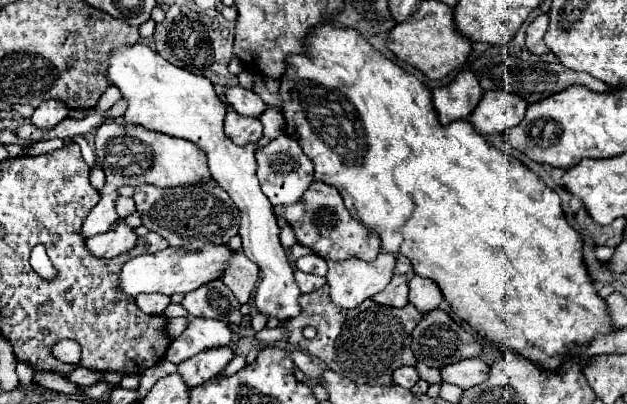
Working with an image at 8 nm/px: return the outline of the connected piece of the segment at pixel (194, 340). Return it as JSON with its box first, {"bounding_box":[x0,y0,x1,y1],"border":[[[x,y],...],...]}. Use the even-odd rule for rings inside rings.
{"bounding_box":[165,318,231,364],"border":[[[193,318],[187,330],[171,342],[165,360],[181,364],[203,350],[229,346],[229,342],[231,342],[231,330],[227,324],[221,324],[219,320]]]}

